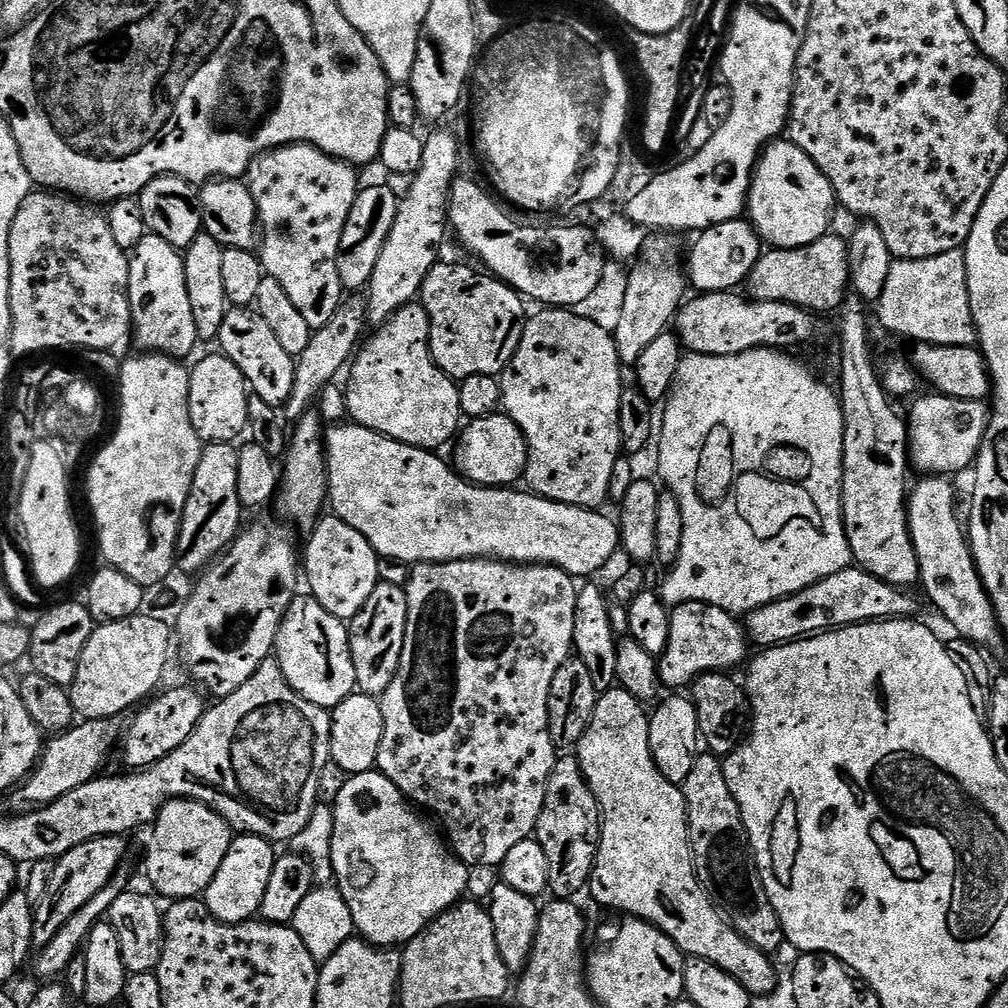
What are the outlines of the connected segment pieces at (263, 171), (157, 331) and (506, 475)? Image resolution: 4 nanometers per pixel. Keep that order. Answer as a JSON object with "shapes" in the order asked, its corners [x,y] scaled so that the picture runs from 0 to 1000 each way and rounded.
{"shapes":[[[[285,143],[282,147],[273,147],[271,151],[263,151],[246,168],[244,182],[248,192],[252,192],[252,200],[258,213],[258,224],[260,227],[260,233],[256,238],[258,261],[261,262],[263,271],[270,274],[280,283],[280,288],[284,288],[284,293],[288,295],[288,300],[292,300],[292,305],[300,311],[300,315],[304,315],[304,319],[312,327],[323,323],[323,319],[327,319],[327,315],[331,315],[331,308],[335,308],[339,297],[339,287],[337,285],[337,277],[335,276],[333,257],[335,256],[335,248],[337,247],[339,228],[343,224],[343,216],[347,216],[347,204],[351,204],[351,196],[355,189],[353,171],[354,168],[350,164],[343,163],[339,159],[332,159],[327,153],[323,153],[307,143]]],[[[144,232],[141,240],[137,240],[137,244],[131,247],[127,263],[131,333],[139,344],[136,346],[172,355],[188,352],[196,342],[198,332],[196,323],[192,323],[192,312],[185,289],[185,264],[180,247],[169,244],[165,236]]],[[[502,411],[465,416],[459,422],[451,440],[450,463],[468,480],[477,480],[483,484],[506,484],[520,476],[520,467],[524,461],[524,437],[520,434],[520,428]]]]}

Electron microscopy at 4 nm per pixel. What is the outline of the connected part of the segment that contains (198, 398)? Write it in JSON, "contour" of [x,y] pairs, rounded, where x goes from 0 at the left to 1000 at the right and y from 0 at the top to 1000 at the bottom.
{"contour":[[[213,351],[202,353],[194,362],[189,362],[187,370],[188,391],[187,406],[188,419],[198,432],[199,438],[207,440],[225,440],[233,438],[233,433],[243,432],[247,424],[245,415],[245,395],[248,390],[244,375],[236,363],[226,353]]]}

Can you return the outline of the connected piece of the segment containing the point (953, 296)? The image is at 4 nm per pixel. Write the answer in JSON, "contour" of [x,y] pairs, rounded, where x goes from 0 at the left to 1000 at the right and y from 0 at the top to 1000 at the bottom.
{"contour":[[[955,247],[938,249],[927,256],[886,257],[878,287],[868,306],[879,328],[903,335],[905,339],[960,344],[969,340]]]}

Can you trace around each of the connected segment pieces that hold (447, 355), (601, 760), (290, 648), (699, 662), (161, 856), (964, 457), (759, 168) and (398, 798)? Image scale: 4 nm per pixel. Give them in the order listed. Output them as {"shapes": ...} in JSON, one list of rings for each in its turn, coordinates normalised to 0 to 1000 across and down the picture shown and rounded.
{"shapes":[[[[434,260],[427,268],[427,272],[423,272],[423,280],[417,285],[415,295],[416,301],[421,303],[427,319],[425,342],[431,359],[443,373],[447,373],[453,379],[467,373],[495,374],[518,335],[522,316],[521,295],[511,290],[499,278],[493,278],[491,274],[475,265],[472,267],[464,262],[440,261]]],[[[609,682],[605,686],[598,688],[592,693],[591,703],[589,704],[589,712],[585,712],[585,720],[581,724],[581,728],[576,732],[573,739],[573,753],[581,776],[585,780],[585,784],[591,789],[591,794],[595,798],[595,808],[597,816],[595,818],[595,838],[591,844],[591,857],[587,861],[587,871],[585,874],[585,886],[599,901],[612,901],[615,905],[623,905],[624,910],[632,913],[639,913],[643,917],[648,917],[653,923],[657,923],[665,930],[668,935],[675,939],[675,943],[680,949],[691,948],[692,950],[700,950],[700,954],[708,954],[708,958],[712,958],[716,962],[720,962],[720,966],[724,966],[728,970],[732,970],[732,974],[736,974],[736,978],[747,989],[762,988],[770,980],[770,964],[771,957],[768,955],[767,949],[763,945],[756,943],[752,938],[748,938],[740,931],[736,931],[736,927],[732,927],[732,923],[719,910],[718,906],[710,900],[701,883],[694,878],[694,872],[690,866],[690,854],[687,852],[687,833],[683,830],[683,805],[681,804],[681,796],[679,795],[679,784],[674,778],[667,778],[659,771],[657,764],[653,764],[653,760],[647,751],[645,744],[645,724],[643,716],[644,707],[639,707],[640,699],[633,692],[629,692],[629,688],[625,688],[620,683]]],[[[295,589],[280,613],[272,654],[280,661],[284,677],[300,692],[312,696],[312,700],[331,703],[354,686],[345,624],[342,616],[331,613],[309,589]]],[[[681,597],[670,600],[665,607],[665,633],[661,637],[661,645],[653,653],[655,660],[655,678],[663,685],[679,685],[691,675],[698,667],[718,667],[737,660],[743,654],[744,636],[740,630],[740,623],[734,619],[729,610],[712,601],[704,601],[700,597]]],[[[169,794],[155,809],[151,823],[147,854],[143,857],[151,876],[150,884],[159,891],[168,889],[166,892],[171,895],[201,890],[208,875],[212,875],[212,867],[216,867],[216,859],[220,859],[220,851],[228,843],[232,832],[230,820],[200,796]]],[[[932,391],[910,392],[904,398],[905,410],[900,410],[901,450],[903,460],[913,470],[943,473],[943,468],[956,468],[965,463],[972,439],[980,426],[982,405],[974,397],[955,397]]],[[[771,138],[754,152],[742,189],[740,214],[759,243],[776,247],[807,241],[823,230],[825,209],[830,206],[829,193],[815,169],[785,139]]],[[[375,764],[346,769],[342,779],[339,780],[339,786],[335,788],[329,807],[331,808],[331,831],[329,832],[329,868],[331,877],[332,880],[336,881],[339,891],[343,891],[343,899],[347,899],[347,907],[351,911],[353,925],[365,936],[370,937],[372,940],[392,941],[394,938],[405,937],[412,929],[419,927],[419,923],[424,917],[430,917],[439,905],[443,905],[444,902],[456,896],[458,890],[463,886],[460,884],[464,881],[465,858],[456,854],[456,850],[451,848],[447,840],[442,836],[441,830],[432,820],[429,822],[420,813],[422,811],[416,805],[411,804],[406,795],[402,794],[395,784],[395,780],[391,780],[391,776],[387,776],[387,772],[383,772]]]]}

